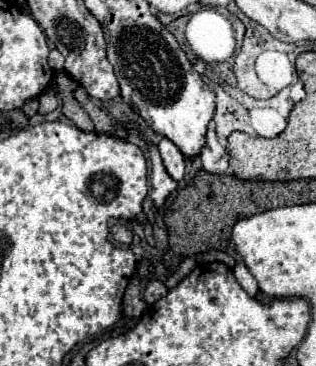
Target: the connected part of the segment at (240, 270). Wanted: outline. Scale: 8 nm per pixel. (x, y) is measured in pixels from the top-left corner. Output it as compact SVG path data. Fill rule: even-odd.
M235 265L233 273L235 273L237 283L239 283L239 285L245 289L245 293L247 293L249 297L255 297L255 295L259 293L257 281L253 279L253 275L249 275L249 271L247 271L247 267L245 267L245 265Z

